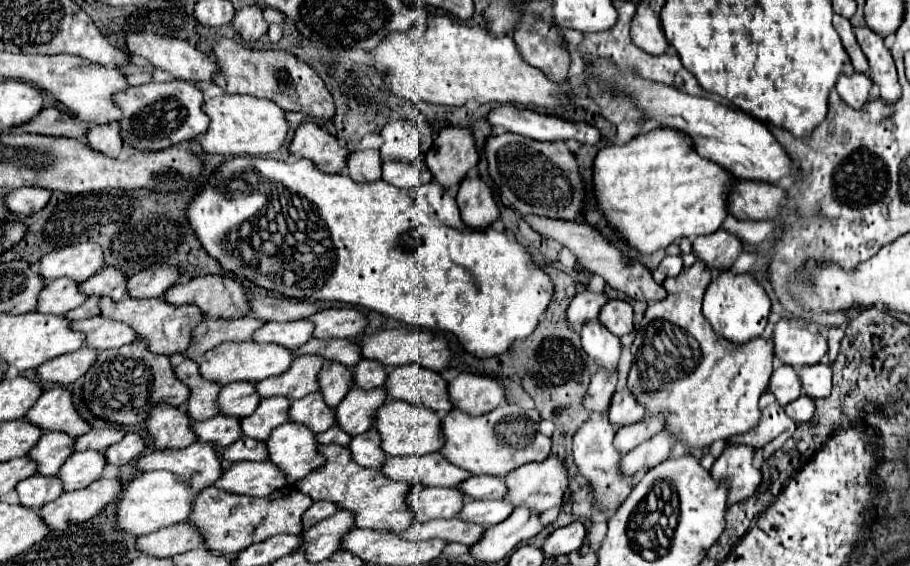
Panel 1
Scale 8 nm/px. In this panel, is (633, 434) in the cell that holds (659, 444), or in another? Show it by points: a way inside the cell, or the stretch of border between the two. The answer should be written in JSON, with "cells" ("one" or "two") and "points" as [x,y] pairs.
{"cells":"two","points":[[621,456],[629,453],[632,449],[635,449],[638,445],[648,441],[648,439],[651,439],[663,430]]}

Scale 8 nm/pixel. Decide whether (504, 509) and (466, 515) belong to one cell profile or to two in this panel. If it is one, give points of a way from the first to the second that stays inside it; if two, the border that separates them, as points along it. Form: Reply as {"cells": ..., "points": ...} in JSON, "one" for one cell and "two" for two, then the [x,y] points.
{"cells":"one","points":[[474,509]]}

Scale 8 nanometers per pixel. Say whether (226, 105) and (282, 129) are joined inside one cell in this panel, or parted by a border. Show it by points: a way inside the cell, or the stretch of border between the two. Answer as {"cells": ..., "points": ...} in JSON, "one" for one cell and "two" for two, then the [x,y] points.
{"cells":"one","points":[[234,111]]}

